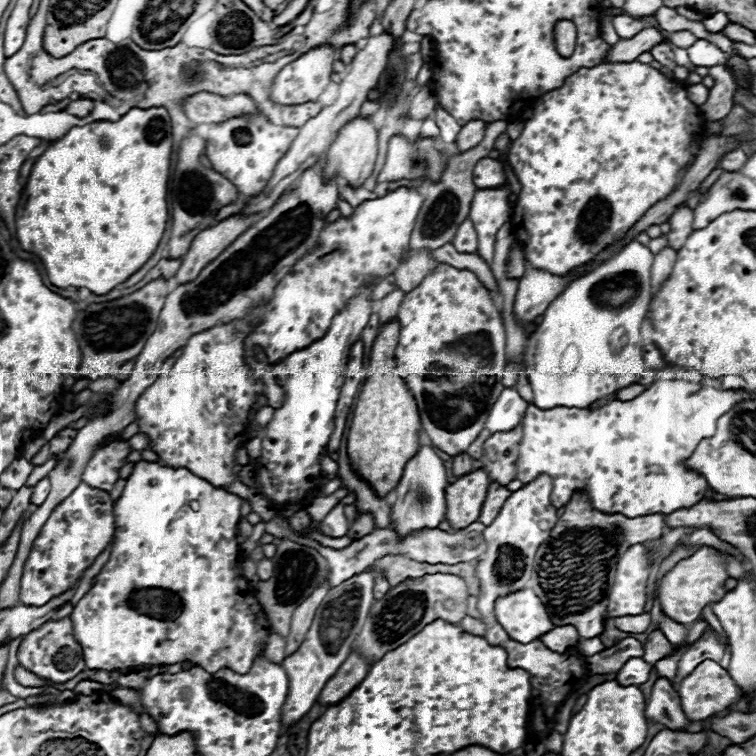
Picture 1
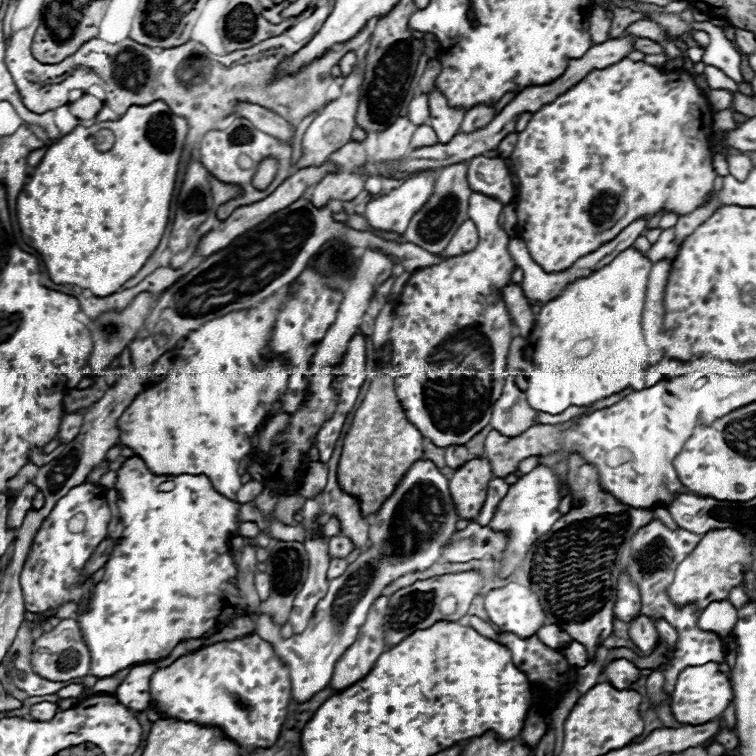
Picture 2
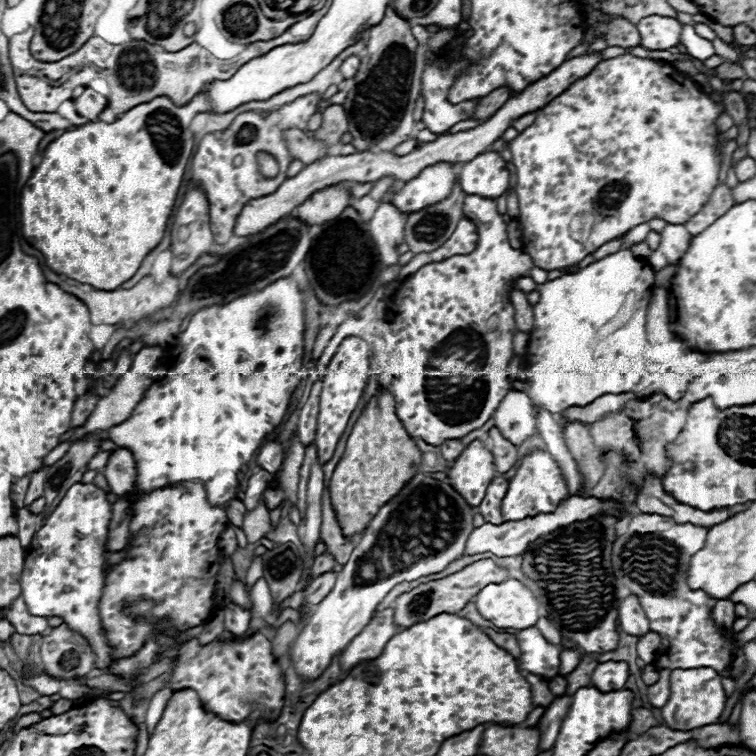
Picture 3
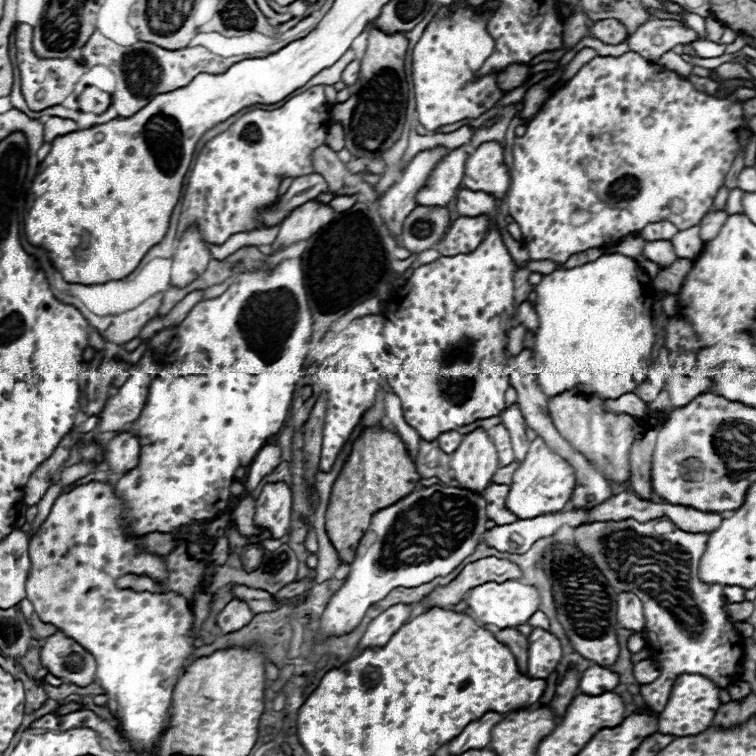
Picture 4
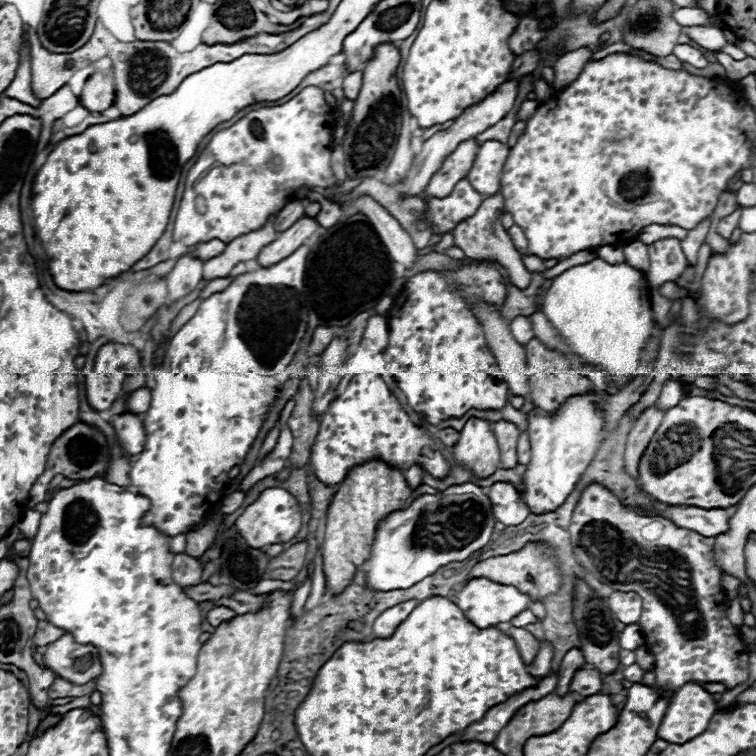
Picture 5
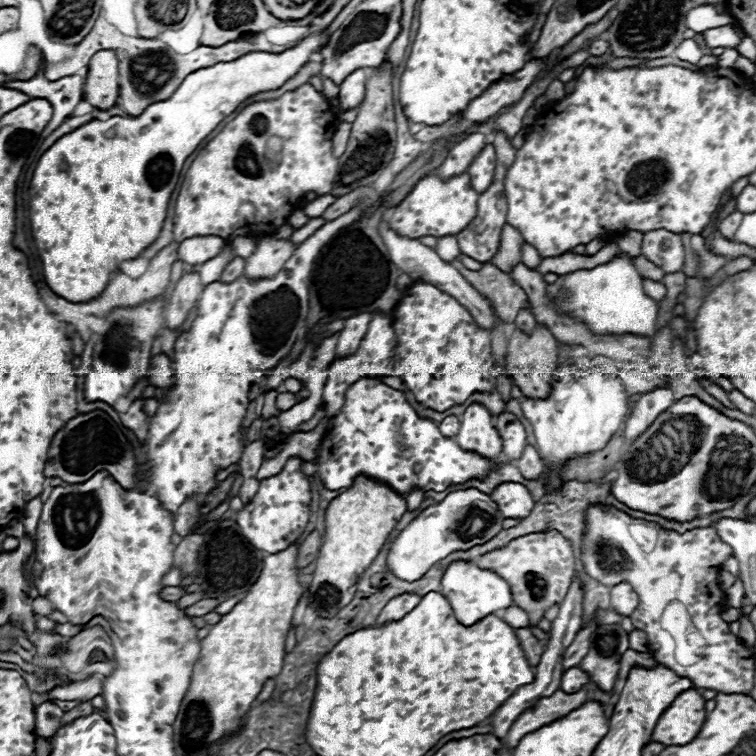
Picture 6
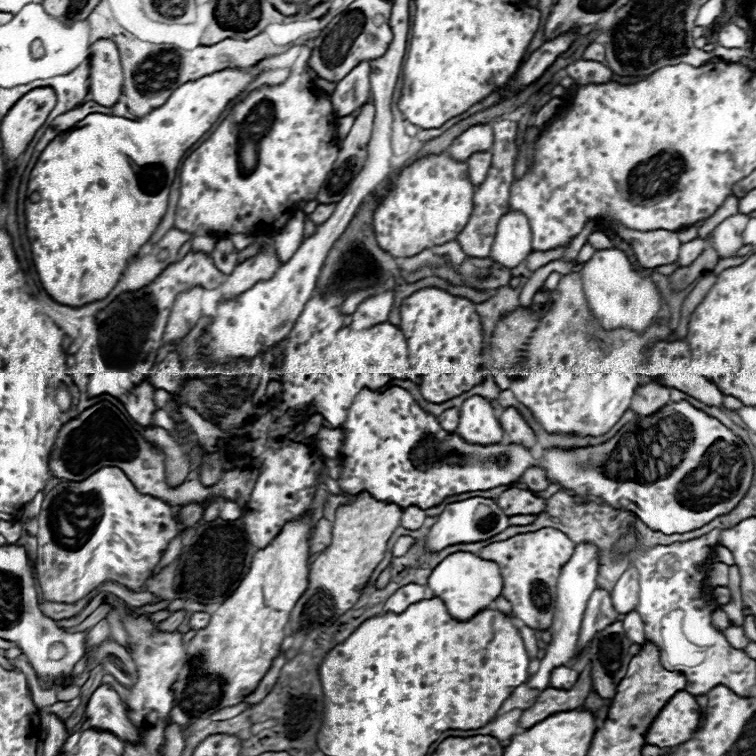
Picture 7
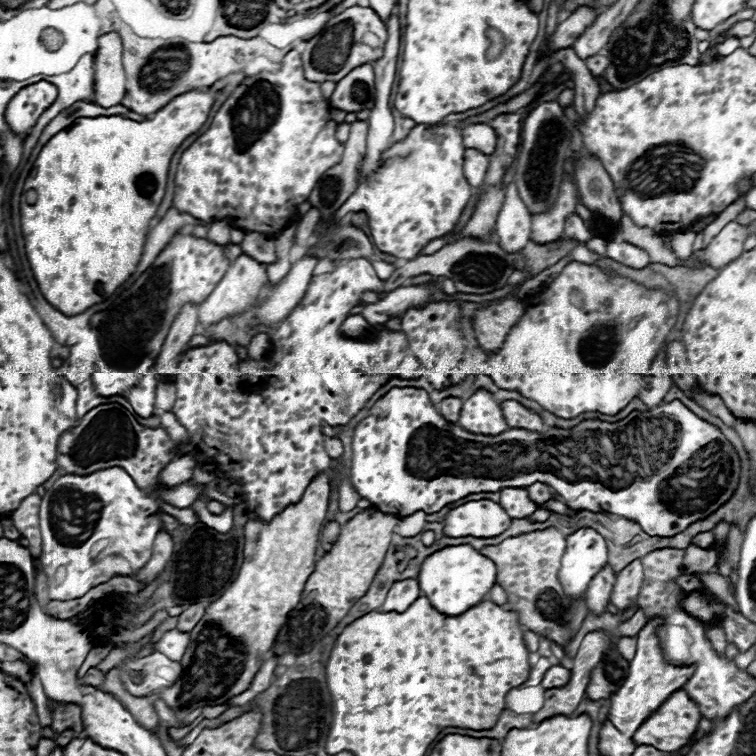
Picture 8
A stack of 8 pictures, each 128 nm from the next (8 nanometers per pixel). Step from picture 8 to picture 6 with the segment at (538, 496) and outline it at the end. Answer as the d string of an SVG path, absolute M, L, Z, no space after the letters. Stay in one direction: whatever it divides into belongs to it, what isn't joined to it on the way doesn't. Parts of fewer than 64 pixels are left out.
M530 444L524 448L524 452L522 452L522 456L518 458L516 466L518 466L518 470L522 472L524 478L538 478L538 476L542 474L542 470L544 470L536 448L530 446Z

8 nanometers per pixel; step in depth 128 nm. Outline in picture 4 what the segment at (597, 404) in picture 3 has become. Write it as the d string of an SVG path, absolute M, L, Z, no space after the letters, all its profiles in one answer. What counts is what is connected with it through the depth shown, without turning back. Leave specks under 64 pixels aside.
M628 392L616 400L604 400L604 410L610 410L614 414L630 414L638 422L648 414L648 406L634 392Z

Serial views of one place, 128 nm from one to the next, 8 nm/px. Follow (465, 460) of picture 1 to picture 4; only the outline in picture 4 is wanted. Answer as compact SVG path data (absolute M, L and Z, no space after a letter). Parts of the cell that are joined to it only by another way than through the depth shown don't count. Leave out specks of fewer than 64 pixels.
M444 432L440 438L438 438L438 444L440 444L440 448L442 448L442 452L446 452L446 454L452 454L458 446L460 446L460 442L462 442L462 434L458 434L458 432Z

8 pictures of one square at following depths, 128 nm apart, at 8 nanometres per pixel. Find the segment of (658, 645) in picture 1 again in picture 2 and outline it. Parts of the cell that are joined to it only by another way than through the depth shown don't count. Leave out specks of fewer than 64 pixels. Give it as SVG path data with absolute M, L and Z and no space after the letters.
M640 614L636 620L632 620L630 624L630 638L634 640L634 644L644 652L644 654L652 654L658 642L658 630L654 626L654 622Z

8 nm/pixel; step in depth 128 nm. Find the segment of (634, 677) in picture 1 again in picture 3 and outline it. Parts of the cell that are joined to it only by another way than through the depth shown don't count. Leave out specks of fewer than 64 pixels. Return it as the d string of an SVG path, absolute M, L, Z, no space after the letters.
M602 662L592 672L592 686L596 686L602 692L622 690L626 680L630 676L630 668L626 662Z

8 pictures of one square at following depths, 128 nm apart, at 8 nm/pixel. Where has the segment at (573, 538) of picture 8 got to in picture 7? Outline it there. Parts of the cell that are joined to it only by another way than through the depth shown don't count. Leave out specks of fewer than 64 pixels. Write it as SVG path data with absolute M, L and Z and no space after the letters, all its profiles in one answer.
M578 544L574 548L572 558L564 564L560 578L558 578L558 594L556 594L556 612L552 618L552 640L546 646L546 654L540 660L540 668L538 672L528 680L528 688L536 688L536 690L546 690L550 686L550 674L552 668L558 668L560 664L568 664L574 656L576 650L576 642L578 642L578 632L580 632L580 624L582 624L582 616L588 604L590 594L596 588L596 574L598 574L598 560L596 560L596 548L592 544Z

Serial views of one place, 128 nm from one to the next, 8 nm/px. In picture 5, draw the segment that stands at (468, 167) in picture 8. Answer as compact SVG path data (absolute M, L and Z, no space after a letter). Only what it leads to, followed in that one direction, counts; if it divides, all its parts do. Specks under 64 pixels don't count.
M488 140L478 146L474 164L466 176L474 190L484 196L494 196L496 192L500 192L500 178L508 152L510 148L498 140Z

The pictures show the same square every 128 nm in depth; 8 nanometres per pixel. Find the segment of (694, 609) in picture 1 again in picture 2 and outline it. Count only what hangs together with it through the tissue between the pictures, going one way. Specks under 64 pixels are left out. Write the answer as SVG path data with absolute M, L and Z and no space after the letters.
M734 528L710 530L702 536L696 550L678 564L674 580L668 586L668 596L678 608L686 604L696 604L700 610L704 610L710 602L726 600L728 590L742 584L742 574L750 570L750 566L750 540L746 536L742 536Z

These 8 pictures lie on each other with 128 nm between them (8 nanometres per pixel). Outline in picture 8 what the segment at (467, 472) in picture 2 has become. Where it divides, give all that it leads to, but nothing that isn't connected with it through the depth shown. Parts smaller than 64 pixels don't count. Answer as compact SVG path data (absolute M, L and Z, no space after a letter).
M476 390L470 398L464 400L458 426L472 434L486 434L486 436L496 436L508 430L500 404L486 390Z

